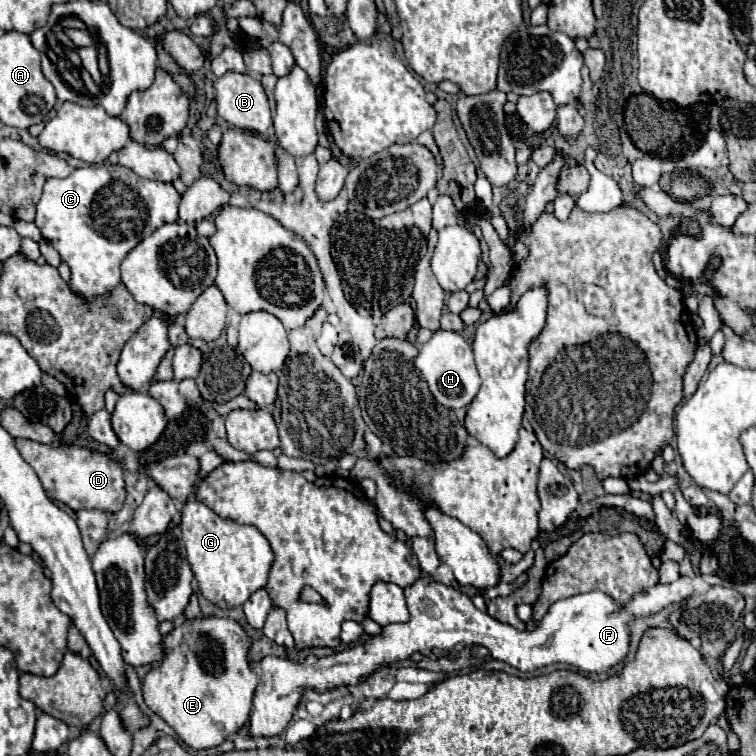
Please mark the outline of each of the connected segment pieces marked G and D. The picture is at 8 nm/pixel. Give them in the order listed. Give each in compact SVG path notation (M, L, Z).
M191 498L181 510L181 530L187 560L199 584L199 592L211 604L231 610L241 606L255 590L265 586L269 566L273 562L273 552L257 528L243 526L233 520L223 520L205 504Z
M17 438L15 442L25 462L31 464L31 468L37 472L51 500L57 500L69 506L71 510L95 508L109 514L115 514L121 510L127 492L125 492L123 470L119 468L117 462L81 446L47 446L47 444L39 444L25 438Z

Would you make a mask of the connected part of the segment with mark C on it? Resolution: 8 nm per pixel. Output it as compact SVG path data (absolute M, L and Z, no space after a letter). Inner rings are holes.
M95 164L77 168L67 178L49 178L37 204L35 224L69 264L71 292L95 300L121 284L119 266L145 236L177 220L179 202L181 196L173 184L143 180L121 164Z

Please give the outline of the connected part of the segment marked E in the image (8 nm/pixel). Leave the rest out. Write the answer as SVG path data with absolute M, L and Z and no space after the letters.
M195 618L177 622L175 630L165 636L163 642L165 658L159 668L153 668L143 680L143 700L145 704L161 716L177 736L195 750L205 750L219 746L227 736L241 730L241 726L249 720L251 698L259 678L249 666L247 648L249 638L245 630L229 618Z

